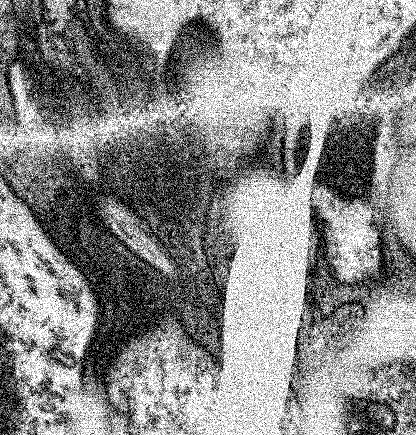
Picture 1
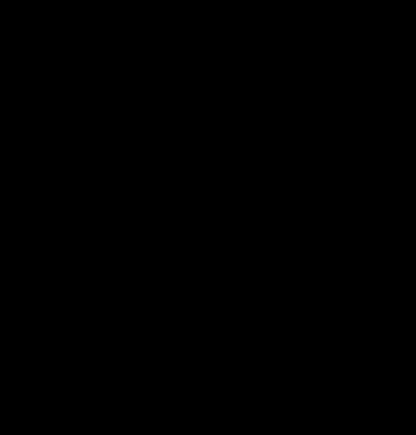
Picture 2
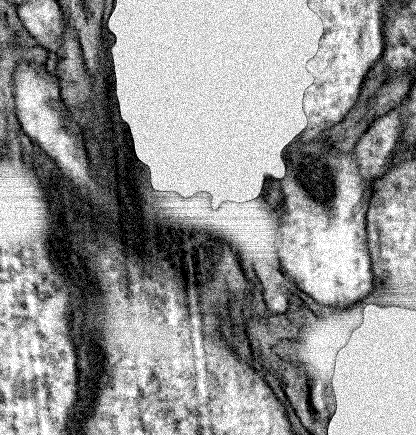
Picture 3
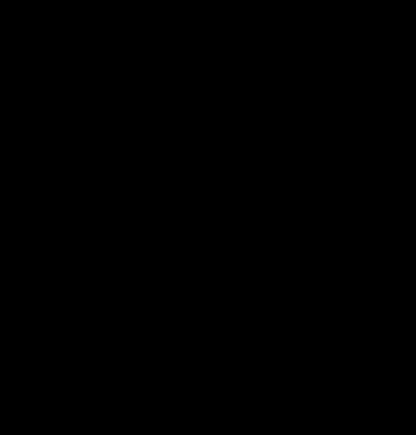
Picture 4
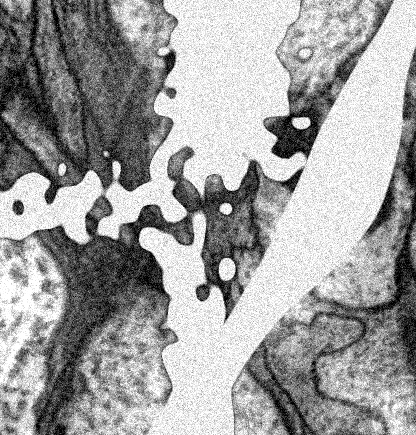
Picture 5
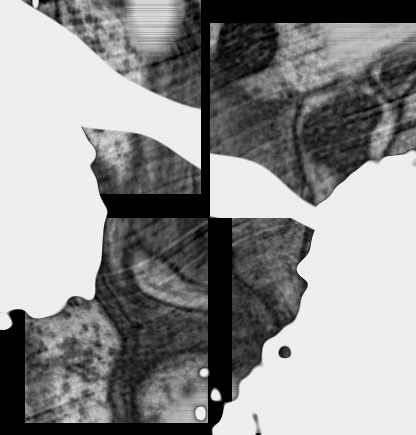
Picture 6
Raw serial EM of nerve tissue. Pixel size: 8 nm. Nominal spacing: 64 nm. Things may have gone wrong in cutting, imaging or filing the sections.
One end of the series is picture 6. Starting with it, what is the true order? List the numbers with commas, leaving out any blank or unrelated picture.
6, 1, 5, 3

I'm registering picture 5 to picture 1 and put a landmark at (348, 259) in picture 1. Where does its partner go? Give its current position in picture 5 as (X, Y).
(351, 275)

